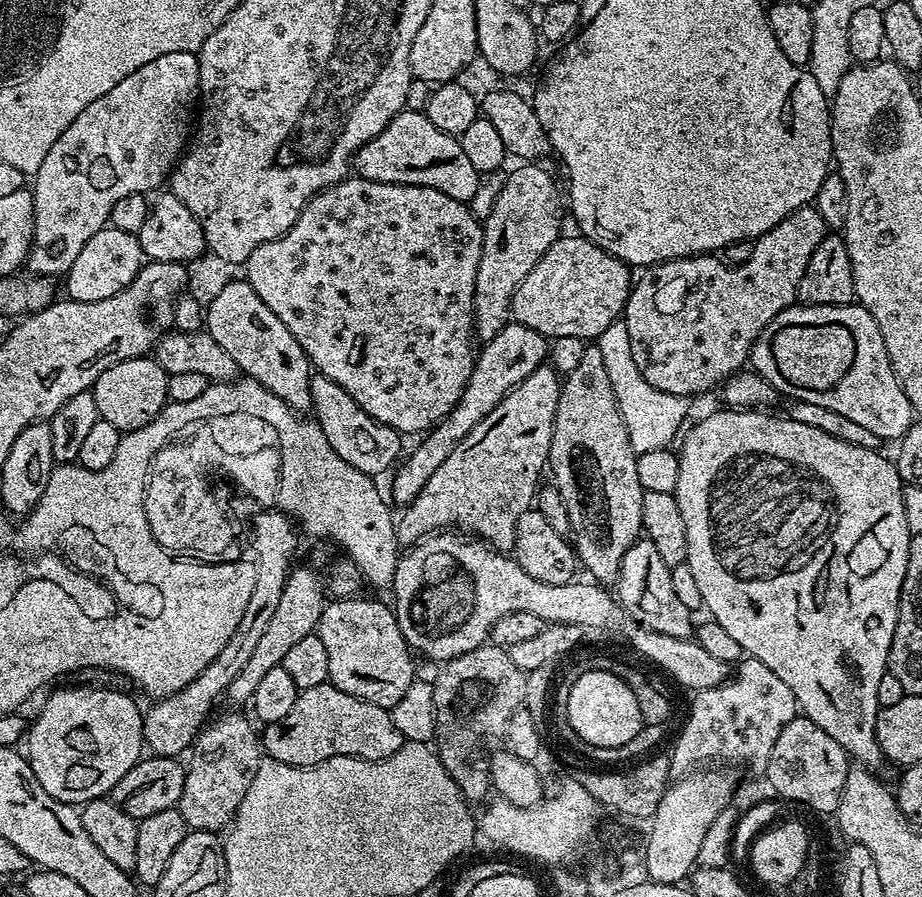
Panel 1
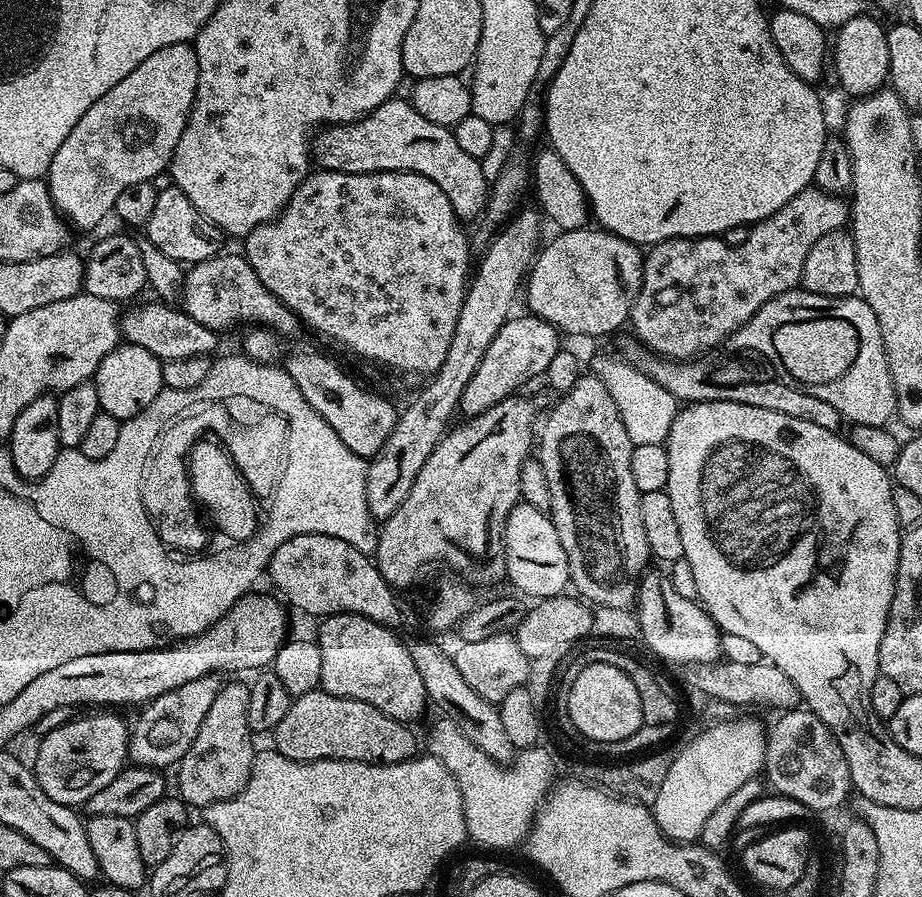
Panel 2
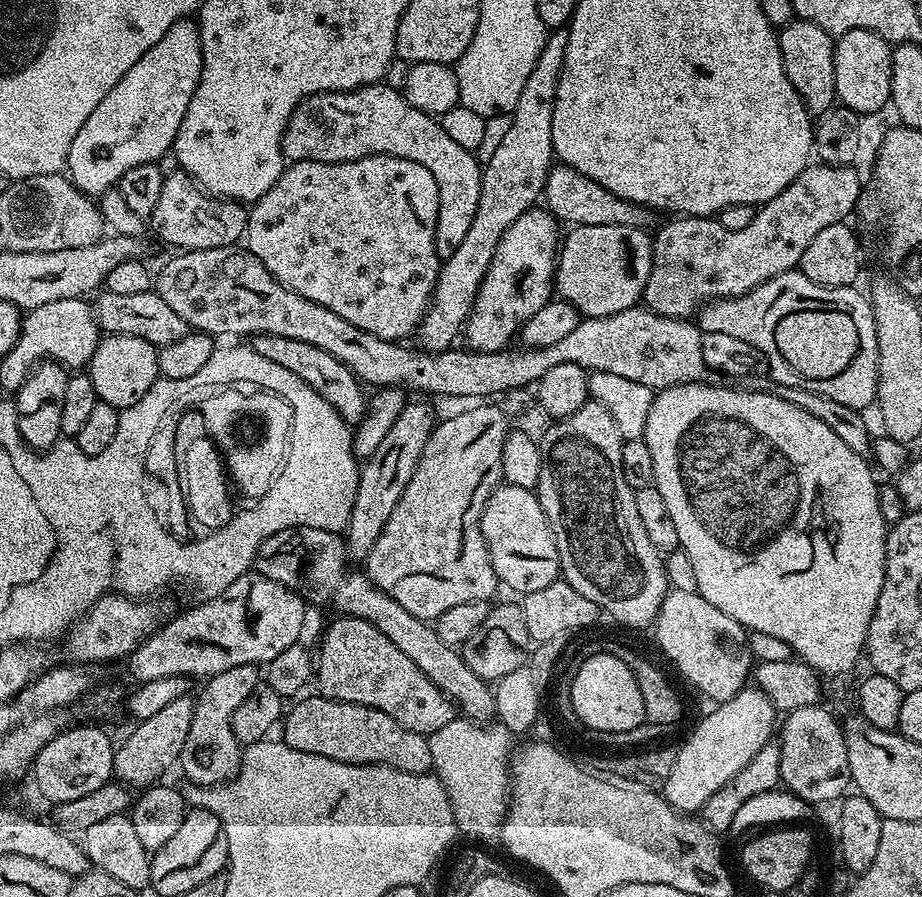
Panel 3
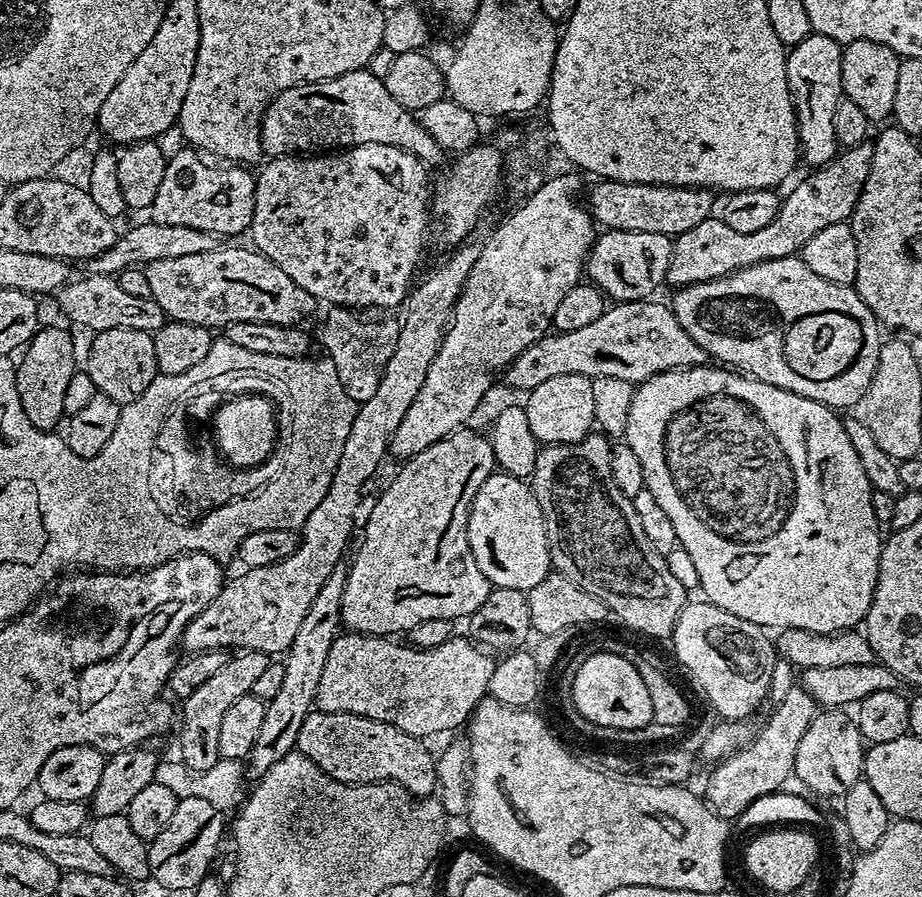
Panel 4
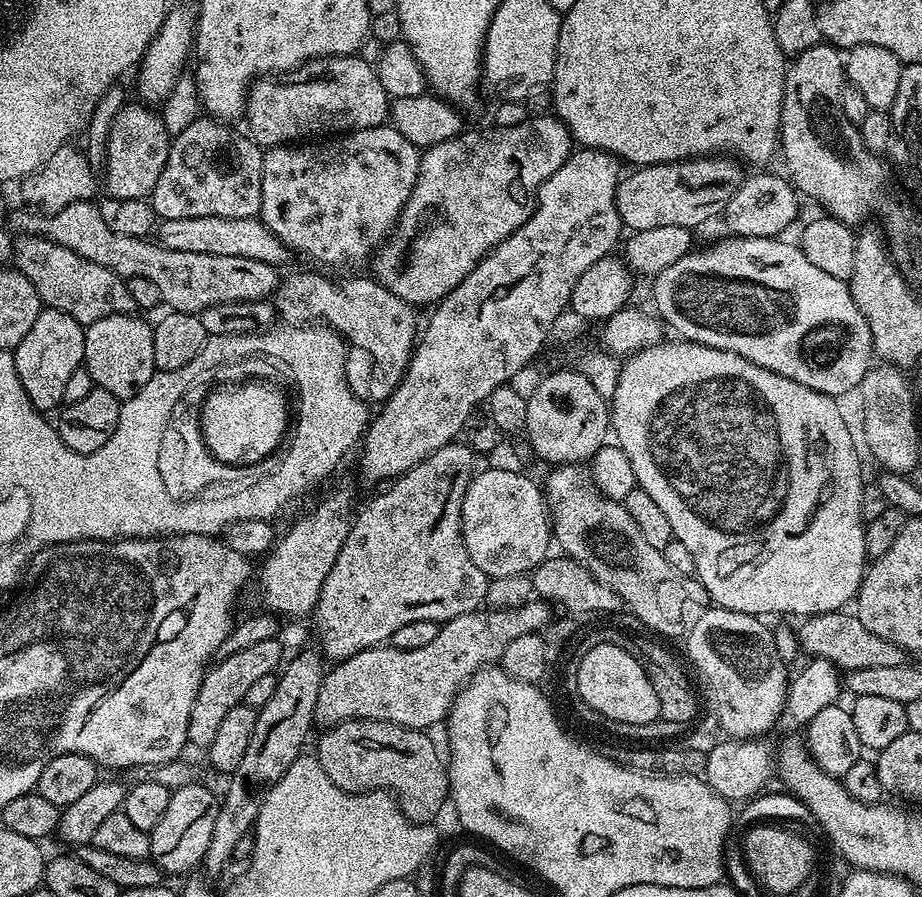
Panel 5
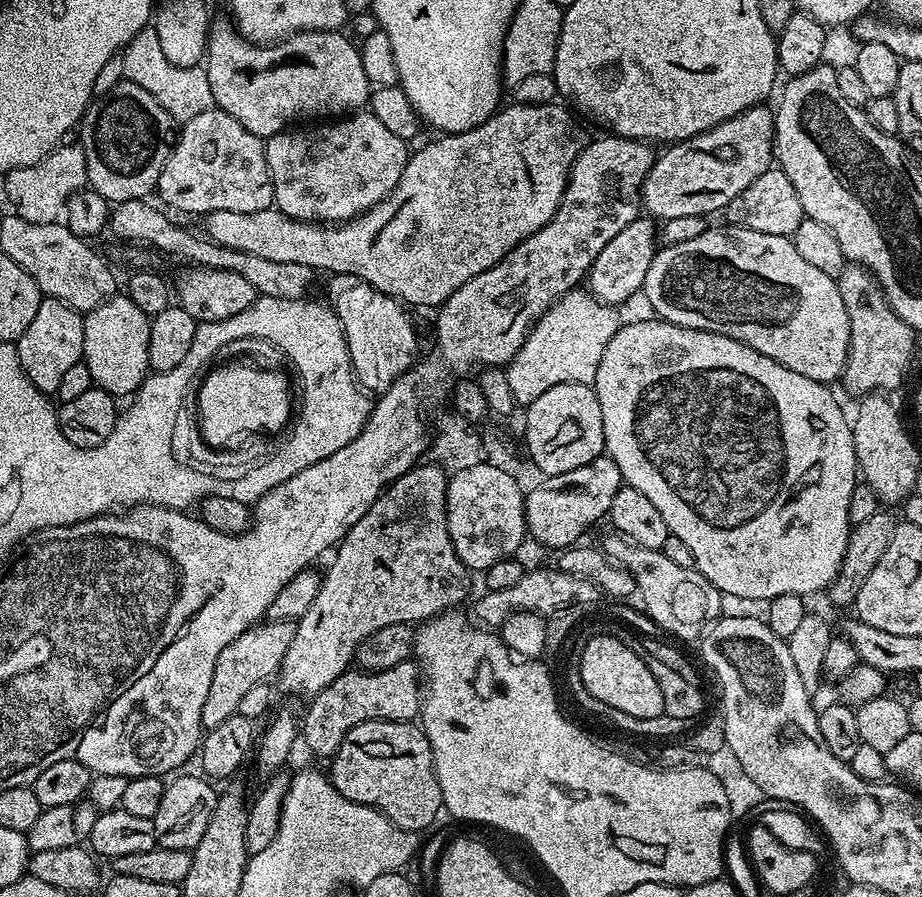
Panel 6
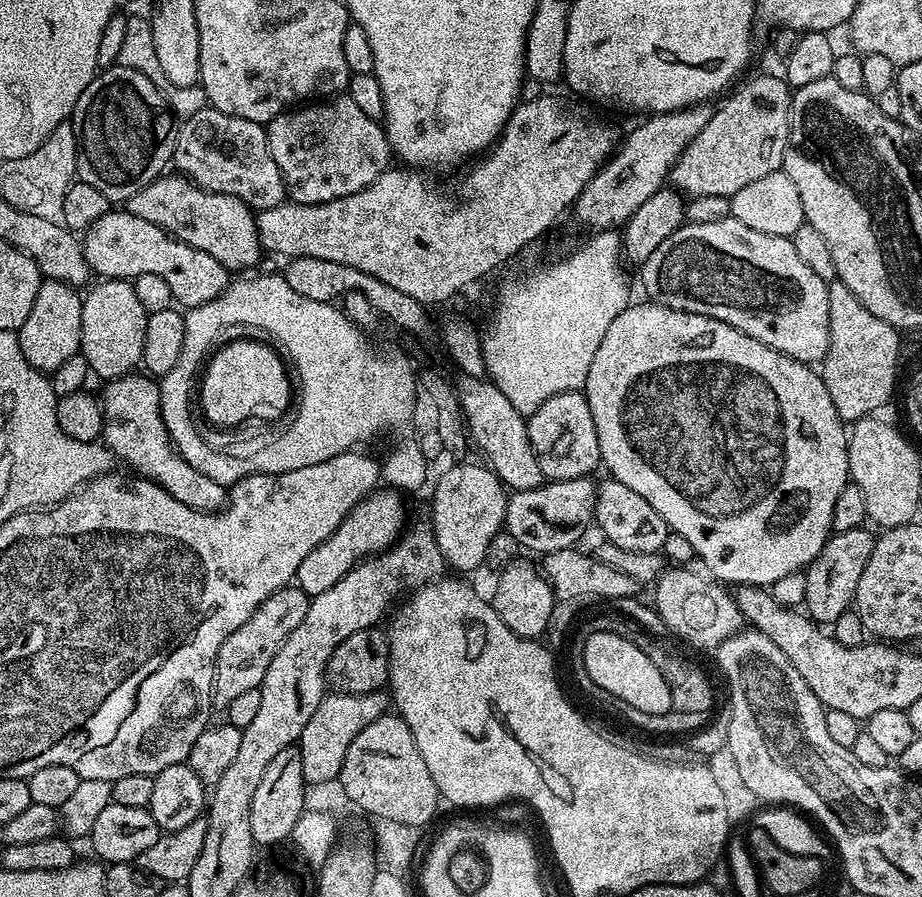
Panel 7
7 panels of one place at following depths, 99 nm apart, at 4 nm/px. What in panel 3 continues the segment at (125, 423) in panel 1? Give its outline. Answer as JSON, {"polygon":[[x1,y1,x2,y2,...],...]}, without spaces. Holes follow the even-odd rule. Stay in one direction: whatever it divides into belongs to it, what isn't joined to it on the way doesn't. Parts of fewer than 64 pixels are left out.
{"polygon":[[105,335,94,350,92,361,86,366,86,375,94,382,94,390,103,403,114,406,117,410,134,406,134,402,138,402,138,398,142,398,142,394,146,394,146,390,150,390,150,386,154,386,154,382,161,379,157,345,133,336]]}

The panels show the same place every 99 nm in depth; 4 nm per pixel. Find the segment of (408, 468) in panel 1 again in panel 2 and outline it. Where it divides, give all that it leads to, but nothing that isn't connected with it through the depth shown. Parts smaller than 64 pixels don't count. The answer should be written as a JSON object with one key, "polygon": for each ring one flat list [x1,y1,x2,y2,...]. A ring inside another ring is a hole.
{"polygon":[[531,314,513,315,504,323,502,330,494,334,494,342,486,354,482,354,482,362,478,362,478,370,466,382,466,390,460,395,459,415,464,418,481,416,506,397,519,393,523,384,531,382,535,376,543,377,548,371,550,362,554,362,554,354,562,351,561,333,549,322]]}

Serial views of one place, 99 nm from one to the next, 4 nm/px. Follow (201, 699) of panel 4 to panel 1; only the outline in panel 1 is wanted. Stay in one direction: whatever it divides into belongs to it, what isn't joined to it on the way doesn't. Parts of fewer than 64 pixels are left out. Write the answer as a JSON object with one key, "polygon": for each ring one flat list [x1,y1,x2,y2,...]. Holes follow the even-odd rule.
{"polygon":[[228,712,225,716,218,716,200,729,184,769,186,786,182,790,178,807,189,829,198,832,219,833,229,827,251,782,258,774,262,759,258,732,252,729,253,721,247,715,244,717,236,712]]}

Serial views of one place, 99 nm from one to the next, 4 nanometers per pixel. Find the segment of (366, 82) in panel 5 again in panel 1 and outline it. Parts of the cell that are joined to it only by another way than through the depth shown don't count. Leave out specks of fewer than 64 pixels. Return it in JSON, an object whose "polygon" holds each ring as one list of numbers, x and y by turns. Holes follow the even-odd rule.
{"polygon":[[423,111,399,112,377,136,356,151,350,164,355,175,362,180,430,186,430,190,442,190,442,194,450,194,450,198,465,202,472,201,481,178,481,173,476,172,474,165,467,160,459,139,442,134]]}

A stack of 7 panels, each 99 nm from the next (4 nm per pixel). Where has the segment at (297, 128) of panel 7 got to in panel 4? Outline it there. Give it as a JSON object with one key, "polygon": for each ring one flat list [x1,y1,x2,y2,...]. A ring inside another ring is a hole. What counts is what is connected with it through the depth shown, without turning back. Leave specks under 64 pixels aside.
{"polygon":[[363,144,362,146,354,146,353,148,345,148,343,150,333,151,331,154,293,154,290,156,273,156,267,161,261,172,256,176,256,193,254,194,254,210,252,221,250,223,250,233,252,232,251,247,257,252,261,252,266,258,270,258,270,262,274,262,274,266,279,266,285,274,290,274,290,278,294,278,294,282,298,282,298,286,302,286,302,290,306,290,306,294,310,294,318,302,325,300,325,305,344,305,347,308,355,310,364,310,362,308,396,308,399,309,405,303,406,297,413,287,414,279,412,275,416,272,416,267,420,264,420,251,424,248,424,231,428,228,428,216,430,220,430,184,428,188,428,172,426,165,419,160,414,154,410,154,406,150,402,150,398,146,386,146,385,144]]}

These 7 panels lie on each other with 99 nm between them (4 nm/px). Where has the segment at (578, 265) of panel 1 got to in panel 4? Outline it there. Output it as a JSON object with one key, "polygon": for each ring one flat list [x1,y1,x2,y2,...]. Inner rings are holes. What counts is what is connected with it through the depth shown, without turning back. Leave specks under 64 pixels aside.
{"polygon":[[604,230,586,261,586,276,612,302,642,300,668,278,673,237,666,234,642,234,642,230]]}

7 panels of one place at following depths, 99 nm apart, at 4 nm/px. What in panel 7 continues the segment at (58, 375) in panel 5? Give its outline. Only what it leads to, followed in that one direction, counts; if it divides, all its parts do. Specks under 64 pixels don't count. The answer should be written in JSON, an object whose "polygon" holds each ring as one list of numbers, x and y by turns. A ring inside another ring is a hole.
{"polygon":[[41,279,38,294,34,298,34,306,30,306,30,314,26,322,18,329,20,349,30,362,30,366,39,372,50,374,66,362,66,358,77,355,82,338,82,306,81,293,73,285,58,280]]}

